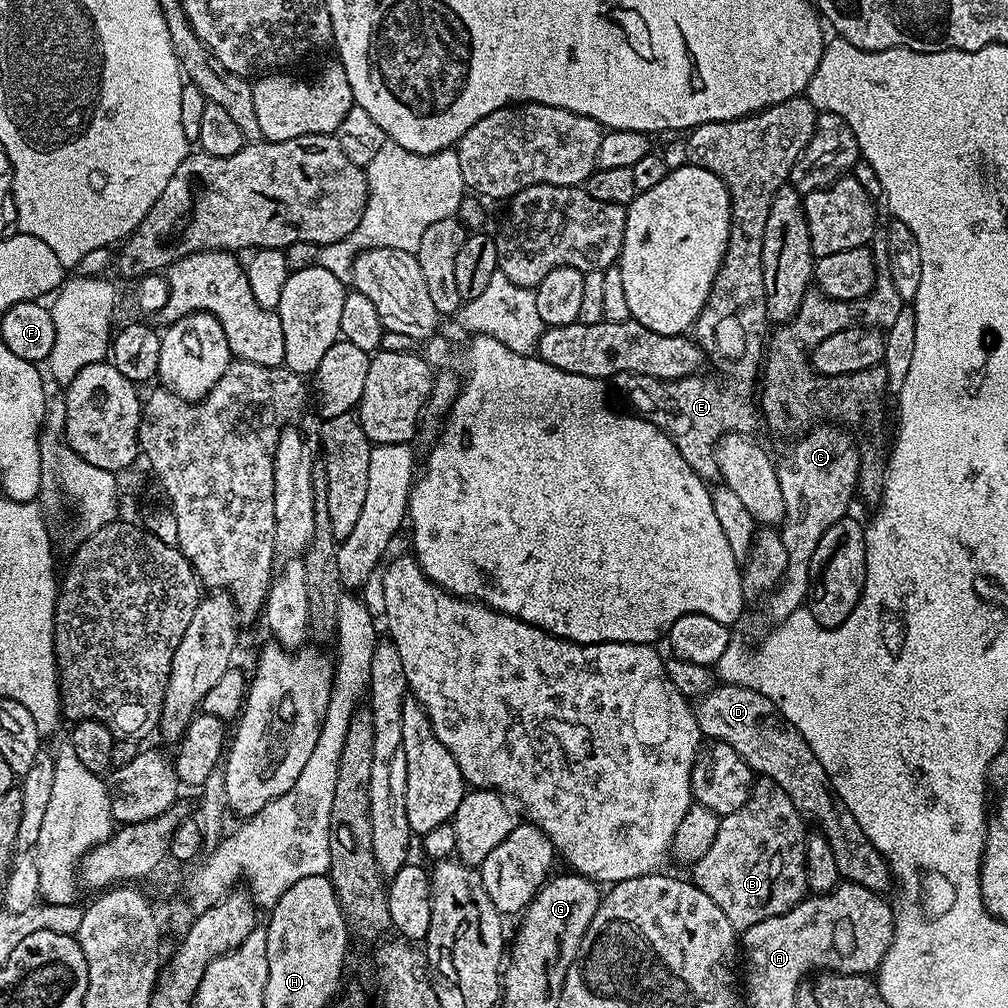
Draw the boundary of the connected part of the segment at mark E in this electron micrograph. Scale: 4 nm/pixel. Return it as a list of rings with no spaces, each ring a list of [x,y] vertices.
[[[801,94],[791,96],[781,104],[771,104],[763,112],[744,116],[741,120],[700,124],[691,129],[686,136],[688,163],[710,170],[710,174],[718,177],[726,186],[732,207],[732,225],[724,247],[724,257],[712,283],[712,293],[708,295],[708,301],[694,325],[694,339],[700,345],[701,352],[710,364],[712,360],[713,366],[724,377],[719,384],[716,380],[703,380],[703,375],[700,374],[687,376],[684,380],[659,380],[623,372],[614,378],[614,384],[618,391],[628,395],[628,400],[632,403],[631,411],[662,429],[674,442],[674,446],[678,446],[678,454],[686,458],[686,466],[690,466],[690,470],[694,470],[694,474],[698,474],[706,482],[721,479],[716,457],[717,442],[732,432],[752,434],[756,428],[756,420],[758,424],[758,408],[753,400],[752,383],[755,380],[757,383],[762,372],[762,361],[766,356],[766,333],[770,328],[768,295],[764,289],[762,274],[762,234],[766,234],[766,218],[770,218],[770,206],[778,190],[789,183],[793,175],[792,167],[795,164],[797,166],[803,157],[805,146],[814,134],[817,115],[817,110],[809,102],[807,95]]]

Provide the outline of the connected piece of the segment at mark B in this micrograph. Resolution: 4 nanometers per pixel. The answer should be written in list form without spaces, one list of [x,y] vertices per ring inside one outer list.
[[[757,779],[744,805],[734,814],[719,817],[719,821],[710,850],[691,865],[690,879],[714,898],[733,928],[745,930],[763,919],[786,914],[805,899],[806,842],[810,832],[782,786]]]

